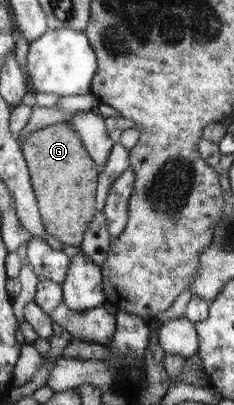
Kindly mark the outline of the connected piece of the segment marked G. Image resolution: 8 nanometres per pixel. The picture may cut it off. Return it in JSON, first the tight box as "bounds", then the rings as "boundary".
{"bounds":[19,122,99,247],"boundary":[[[69,122],[53,123],[30,132],[25,137],[19,145],[27,161],[45,230],[62,243],[78,247],[97,212],[99,168],[88,156],[76,130]]]}

